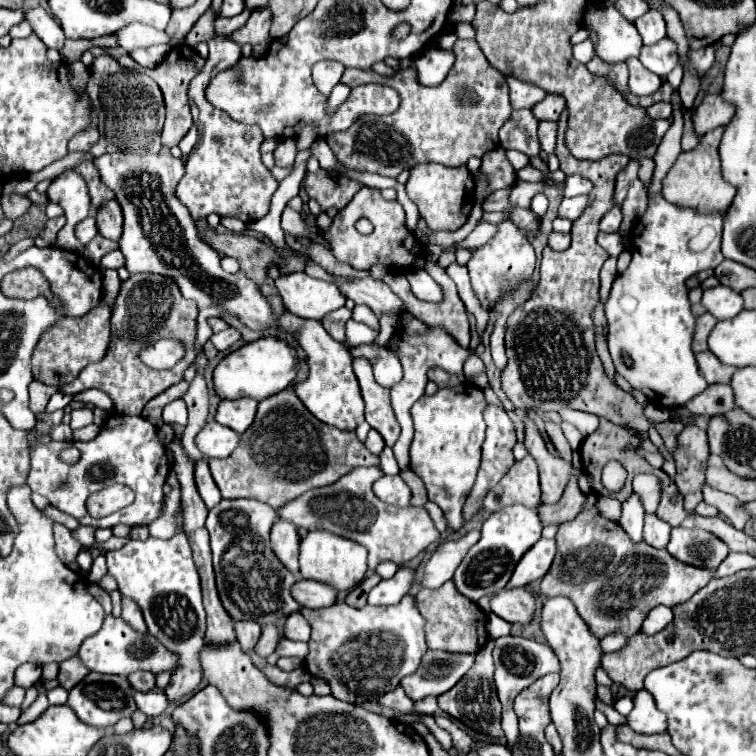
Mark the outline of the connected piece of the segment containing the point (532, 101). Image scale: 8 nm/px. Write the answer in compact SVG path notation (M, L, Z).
M508 77L510 85L510 101L513 109L532 109L537 103L546 97L546 93L540 87L534 87L530 83L522 83L514 77Z

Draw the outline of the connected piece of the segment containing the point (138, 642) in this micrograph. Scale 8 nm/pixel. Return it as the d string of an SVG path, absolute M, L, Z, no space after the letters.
M106 615L102 629L96 635L84 639L78 655L80 655L80 659L84 661L84 665L90 671L114 673L114 675L122 675L122 677L130 675L130 673L134 673L138 669L152 671L152 673L174 671L176 665L178 665L176 657L164 645L160 645L156 637L136 633L130 625L126 625L120 617L116 619L114 615Z

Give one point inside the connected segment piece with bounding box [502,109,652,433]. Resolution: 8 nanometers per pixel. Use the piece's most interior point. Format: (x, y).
(553, 363)

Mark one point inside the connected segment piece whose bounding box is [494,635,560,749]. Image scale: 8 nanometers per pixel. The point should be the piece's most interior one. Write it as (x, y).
(519, 662)

